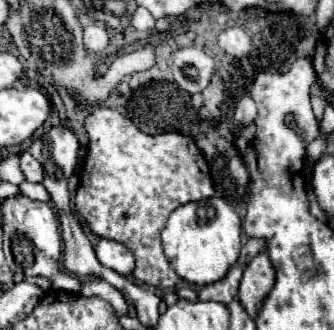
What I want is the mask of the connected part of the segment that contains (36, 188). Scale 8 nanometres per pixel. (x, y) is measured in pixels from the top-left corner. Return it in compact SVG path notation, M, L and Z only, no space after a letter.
M23 181L19 187L21 187L21 193L27 195L27 197L31 197L31 199L37 199L37 201L43 201L43 203L49 203L49 201L51 201L47 189L45 189L41 183Z

